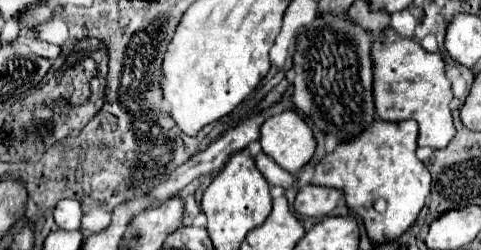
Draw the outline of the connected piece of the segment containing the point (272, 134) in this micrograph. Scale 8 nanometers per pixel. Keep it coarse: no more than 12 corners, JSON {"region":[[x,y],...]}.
{"region":[[297,110],[261,126],[261,148],[295,174],[315,152],[311,126]]}

